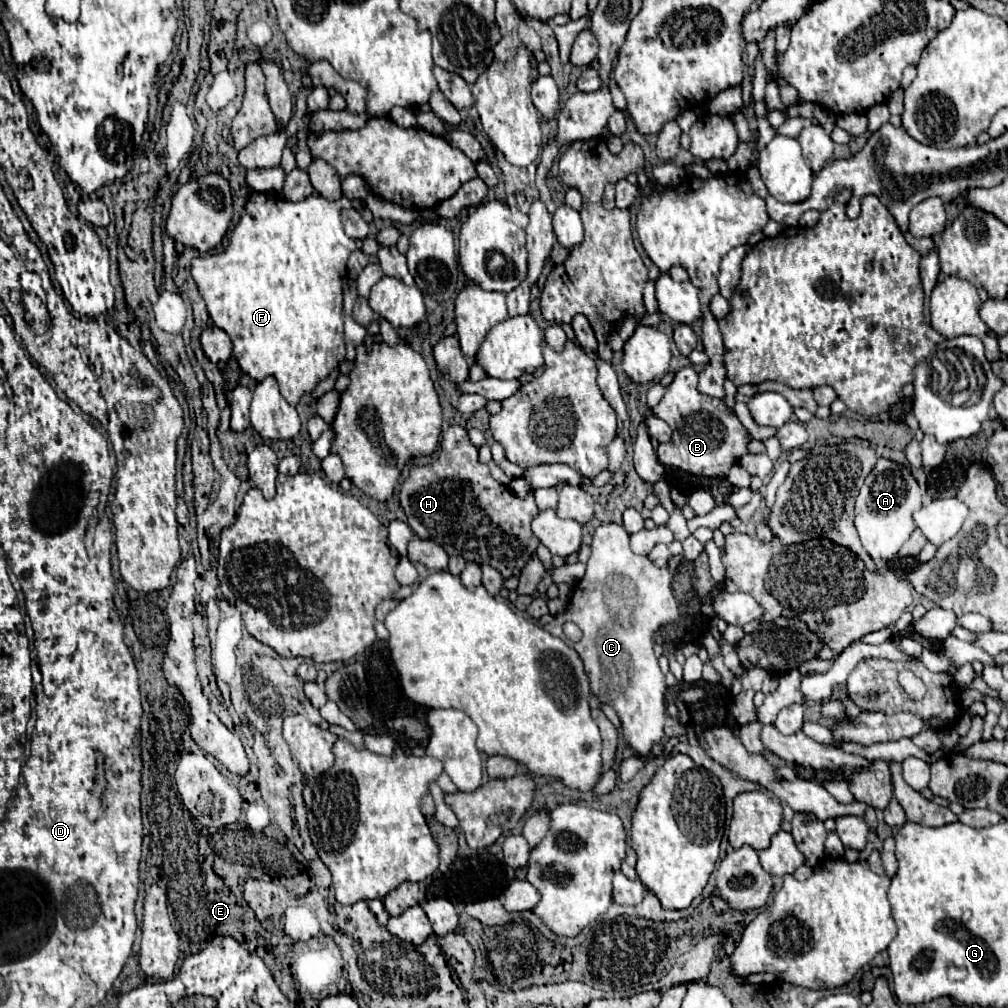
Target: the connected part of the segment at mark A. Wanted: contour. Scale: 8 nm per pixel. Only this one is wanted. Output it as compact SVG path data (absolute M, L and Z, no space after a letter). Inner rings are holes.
M878 459L876 467L864 481L860 495L856 499L856 521L854 521L864 549L870 553L874 561L878 563L890 561L898 553L898 549L914 531L912 513L914 509L920 507L922 497L912 473L904 465L898 465L888 459Z

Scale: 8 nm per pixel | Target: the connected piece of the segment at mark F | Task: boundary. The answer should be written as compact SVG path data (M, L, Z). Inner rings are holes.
M254 191L232 229L228 247L220 253L192 259L190 275L206 303L210 319L232 339L234 357L242 373L256 383L274 375L282 397L292 407L300 403L302 395L312 393L346 355L342 285L346 281L346 261L356 249L356 241L342 229L342 207L352 207L352 203L346 197L328 201L320 195L310 195L304 201L290 203L286 199Z

